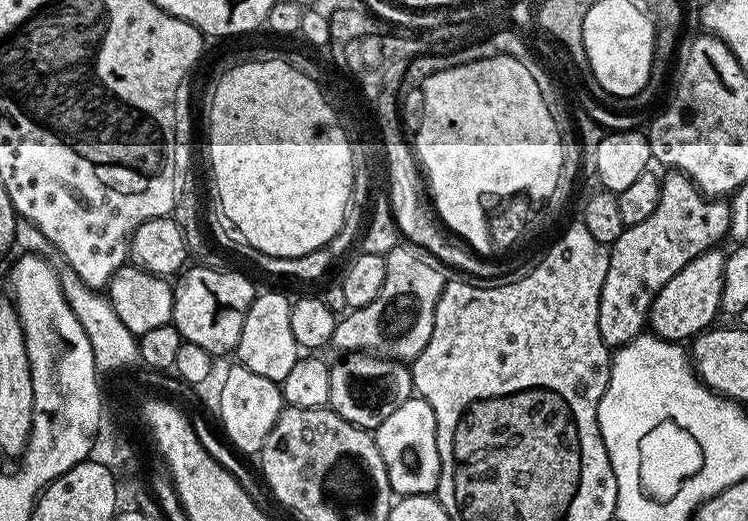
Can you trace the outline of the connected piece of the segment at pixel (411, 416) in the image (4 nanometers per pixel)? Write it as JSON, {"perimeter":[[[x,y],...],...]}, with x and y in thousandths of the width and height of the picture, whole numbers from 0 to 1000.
{"perimeter":[[[552,764],[537,772],[516,810],[500,823],[500,835],[511,887],[516,887],[516,917],[521,917],[521,933],[531,954],[582,946],[588,916],[588,873],[580,787],[575,787],[568,768]]]}

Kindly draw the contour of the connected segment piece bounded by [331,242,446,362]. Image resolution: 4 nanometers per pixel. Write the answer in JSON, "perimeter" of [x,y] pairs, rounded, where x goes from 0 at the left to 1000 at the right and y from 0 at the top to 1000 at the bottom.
{"perimeter":[[[533,464],[513,491],[516,503],[516,541],[511,541],[511,557],[495,587],[472,591],[461,597],[449,616],[449,631],[444,643],[443,666],[451,668],[455,679],[489,676],[493,683],[509,683],[517,691],[549,695],[575,656],[575,641],[580,633],[580,595],[586,589],[586,572],[596,543],[594,514],[578,493],[576,482],[566,474],[555,476],[551,468]]]}

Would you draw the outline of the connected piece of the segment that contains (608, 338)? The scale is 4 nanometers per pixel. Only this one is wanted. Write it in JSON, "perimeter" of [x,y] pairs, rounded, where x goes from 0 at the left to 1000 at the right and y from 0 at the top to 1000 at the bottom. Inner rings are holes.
{"perimeter":[[[893,326],[889,332],[882,347],[882,378],[874,411],[869,411],[864,426],[853,426],[853,434],[836,436],[834,447],[816,470],[816,511],[810,518],[810,541],[805,541],[799,633],[805,641],[805,656],[818,672],[841,660],[849,645],[862,635],[866,597],[880,557],[885,557],[885,549],[890,549],[890,541],[896,541],[896,534],[901,534],[912,511],[933,495],[933,488],[959,474],[979,430],[979,407],[968,393],[972,390],[967,382],[940,374],[925,344],[912,330]]]}

